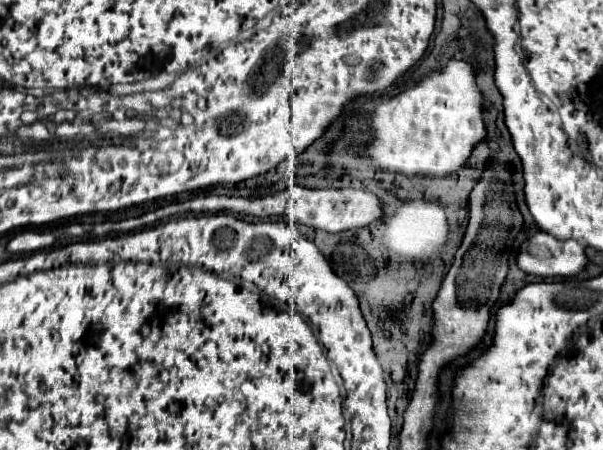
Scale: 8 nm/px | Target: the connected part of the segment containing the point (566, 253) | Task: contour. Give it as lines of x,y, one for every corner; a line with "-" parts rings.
537,233
521,245
517,265
539,277
575,277
585,271
587,255
575,239
559,241
549,233

